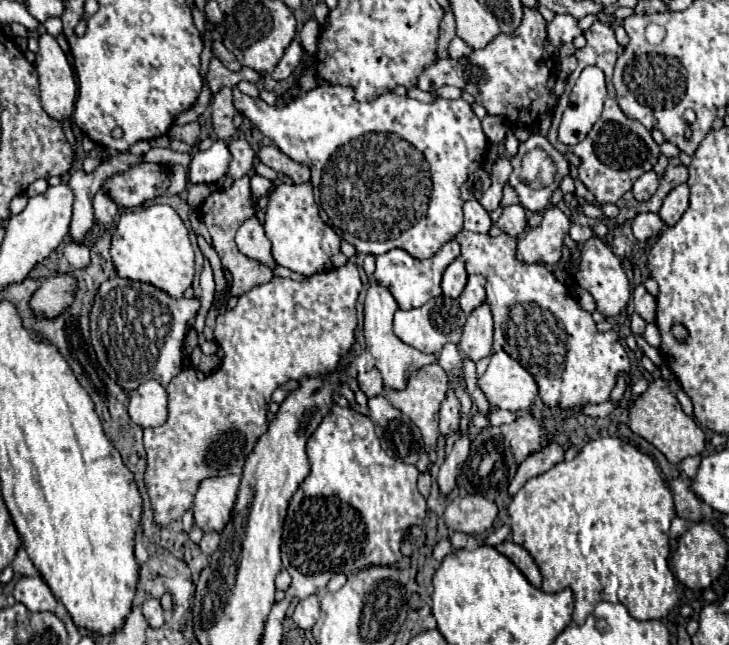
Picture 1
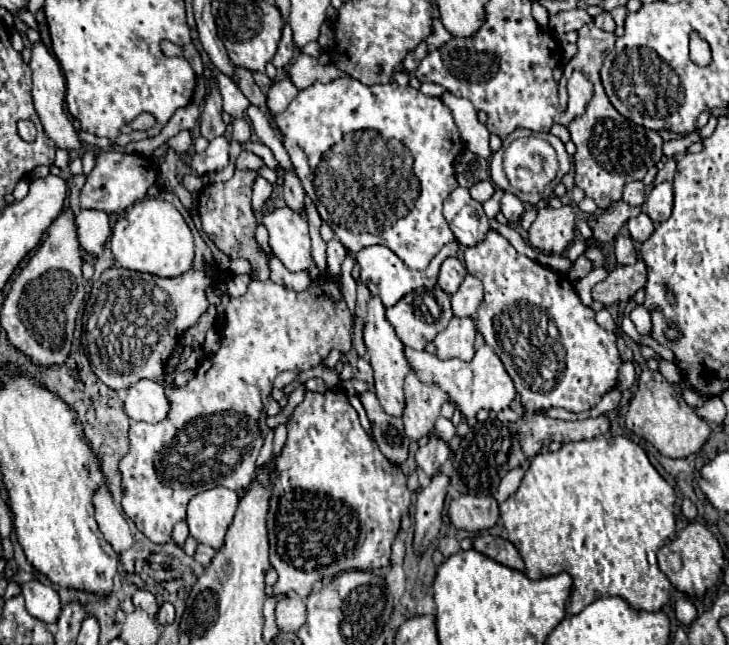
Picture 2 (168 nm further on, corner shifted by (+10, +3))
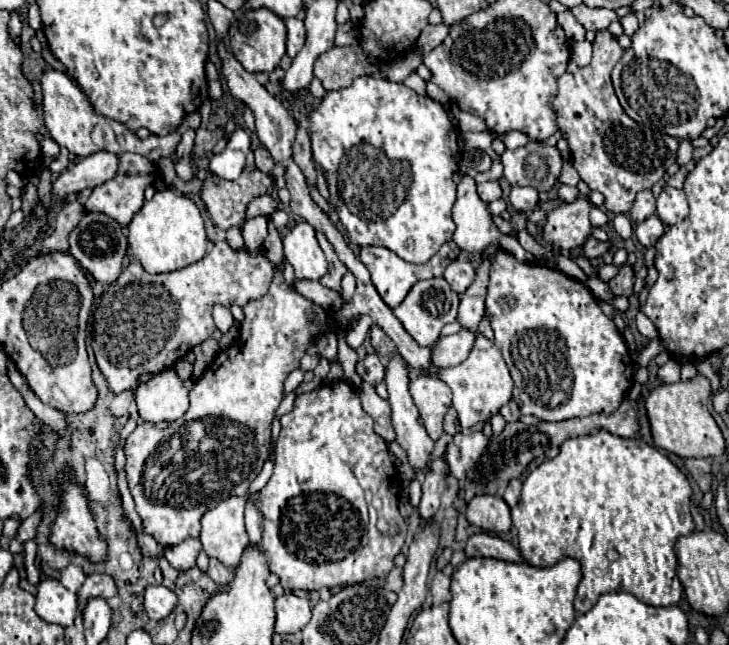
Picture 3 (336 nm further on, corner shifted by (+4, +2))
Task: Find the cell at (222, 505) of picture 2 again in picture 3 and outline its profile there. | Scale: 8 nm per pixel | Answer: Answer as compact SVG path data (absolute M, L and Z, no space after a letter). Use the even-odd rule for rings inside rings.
M228 498L220 506L208 510L202 518L200 542L210 558L220 560L228 568L236 568L246 550L248 534L244 528L246 498Z

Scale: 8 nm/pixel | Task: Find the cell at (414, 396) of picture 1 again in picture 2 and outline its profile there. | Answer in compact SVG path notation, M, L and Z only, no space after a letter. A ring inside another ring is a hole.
M414 371L406 375L404 395L406 395L406 407L402 419L404 419L406 435L412 441L418 441L420 437L430 433L436 419L440 417L440 407L448 403L450 397L438 385L434 383L428 385L420 381Z

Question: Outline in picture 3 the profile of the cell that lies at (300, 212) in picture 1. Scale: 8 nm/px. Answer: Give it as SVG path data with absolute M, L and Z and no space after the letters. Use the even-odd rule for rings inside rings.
M300 222L284 236L284 258L292 264L298 280L320 280L328 262L310 224Z

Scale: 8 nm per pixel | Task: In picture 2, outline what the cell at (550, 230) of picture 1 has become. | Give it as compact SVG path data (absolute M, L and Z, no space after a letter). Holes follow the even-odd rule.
M550 205L538 209L538 217L528 229L528 241L534 249L542 253L556 253L558 255L570 245L574 239L576 225L574 225L574 209L570 205L552 209Z

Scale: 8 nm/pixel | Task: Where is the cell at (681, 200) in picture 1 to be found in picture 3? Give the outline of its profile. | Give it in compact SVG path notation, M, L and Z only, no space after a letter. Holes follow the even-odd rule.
M666 186L656 202L658 202L656 204L656 214L668 226L672 226L676 222L682 222L688 216L686 194L682 190L678 190L678 188Z

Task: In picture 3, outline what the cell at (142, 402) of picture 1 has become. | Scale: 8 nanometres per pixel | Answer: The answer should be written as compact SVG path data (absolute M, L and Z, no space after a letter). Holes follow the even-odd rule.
M172 368L156 374L138 386L138 412L148 422L174 422L182 418L190 406L188 394L194 380L182 380Z

